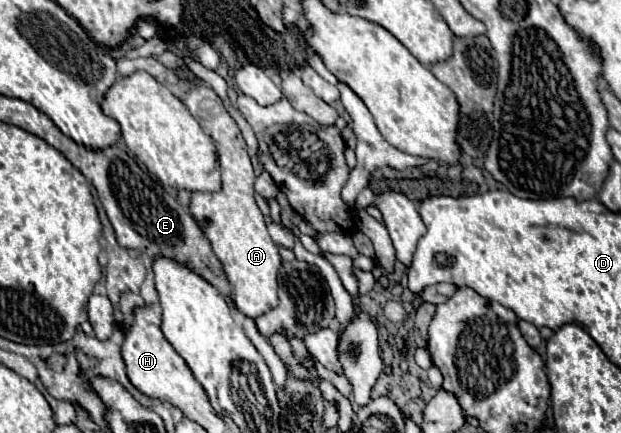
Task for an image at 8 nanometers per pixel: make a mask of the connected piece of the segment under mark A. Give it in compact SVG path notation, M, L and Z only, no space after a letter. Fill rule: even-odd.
M192 72L184 80L188 82L184 104L190 110L190 114L198 120L200 128L214 140L220 160L220 172L222 172L222 188L218 192L192 192L190 212L198 220L200 228L206 232L214 254L224 264L226 276L236 292L234 298L236 308L250 318L258 318L266 310L278 306L276 276L280 266L280 254L278 254L278 246L272 242L266 230L264 216L254 200L256 174L250 156L246 152L246 144L242 140L240 128L224 108L220 96L204 80L196 78Z

